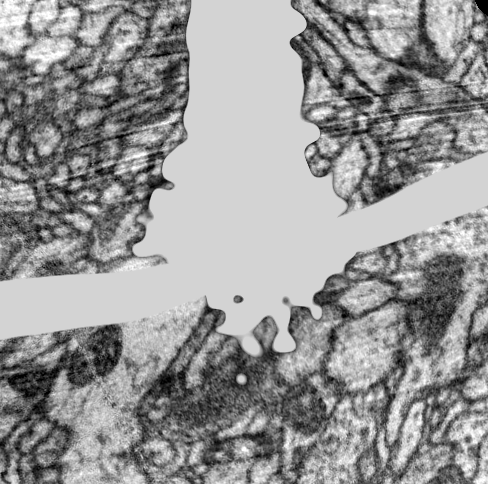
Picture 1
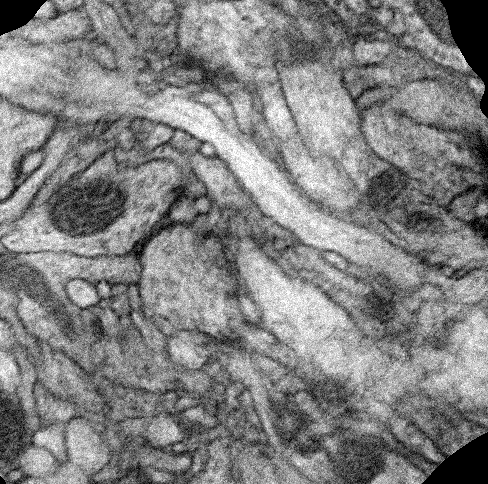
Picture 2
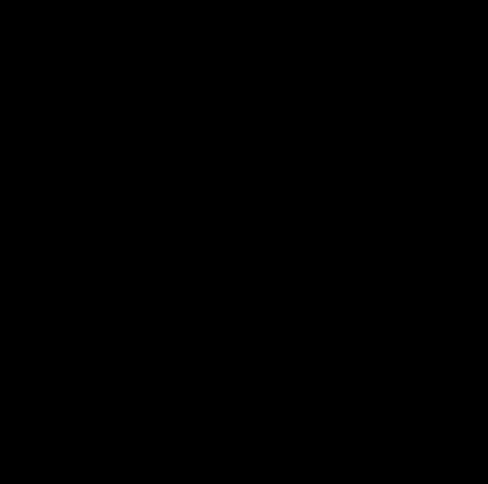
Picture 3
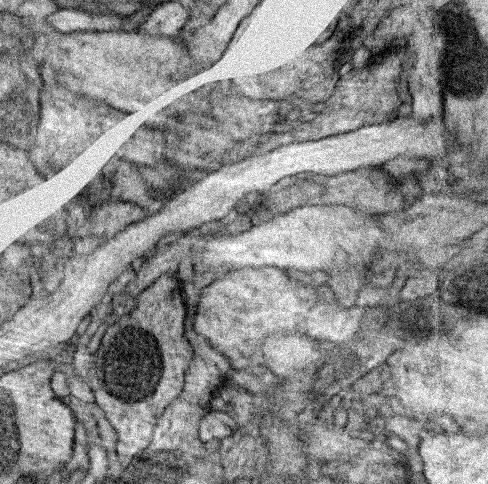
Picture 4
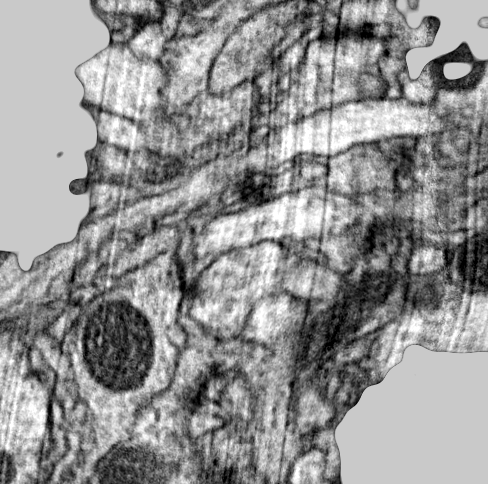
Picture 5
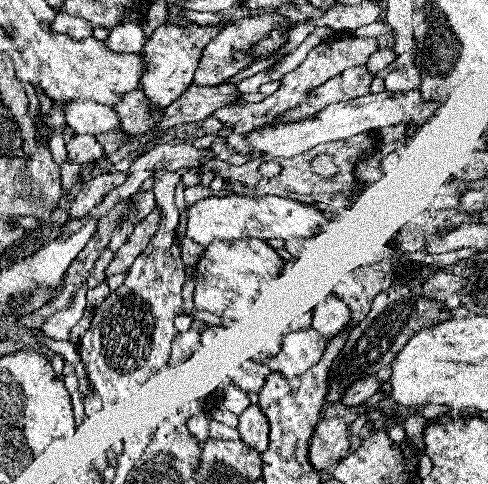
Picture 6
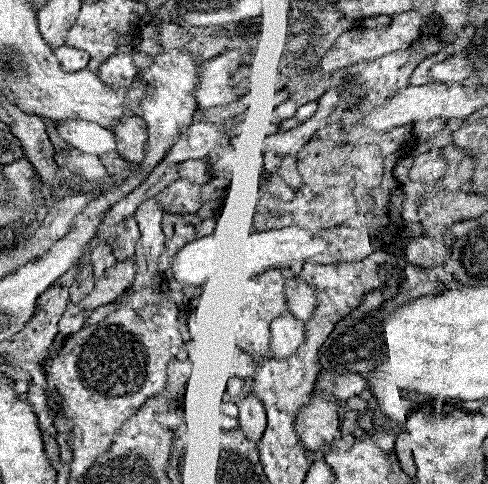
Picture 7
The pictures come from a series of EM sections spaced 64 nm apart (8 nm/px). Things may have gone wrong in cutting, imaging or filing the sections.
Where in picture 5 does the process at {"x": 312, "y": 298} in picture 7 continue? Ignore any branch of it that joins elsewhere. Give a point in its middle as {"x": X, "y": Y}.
{"x": 314, "y": 282}

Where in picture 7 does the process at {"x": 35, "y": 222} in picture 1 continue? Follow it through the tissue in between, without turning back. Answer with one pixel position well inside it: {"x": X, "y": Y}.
{"x": 342, "y": 385}

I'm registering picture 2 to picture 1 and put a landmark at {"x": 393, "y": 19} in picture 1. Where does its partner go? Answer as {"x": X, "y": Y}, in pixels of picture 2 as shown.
{"x": 15, "y": 128}

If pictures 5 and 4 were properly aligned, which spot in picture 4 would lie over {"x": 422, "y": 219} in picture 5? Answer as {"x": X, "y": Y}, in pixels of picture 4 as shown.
{"x": 423, "y": 244}

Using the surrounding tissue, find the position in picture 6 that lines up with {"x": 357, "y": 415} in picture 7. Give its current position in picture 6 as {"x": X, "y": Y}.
{"x": 367, "y": 417}

